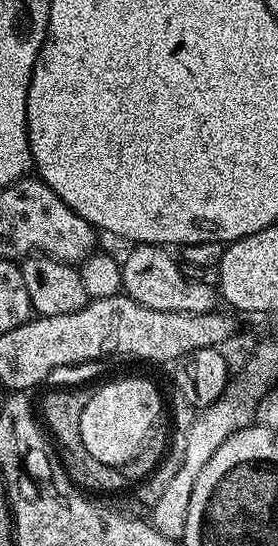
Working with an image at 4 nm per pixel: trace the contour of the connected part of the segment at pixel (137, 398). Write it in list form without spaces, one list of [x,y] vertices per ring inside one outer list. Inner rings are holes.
[[[123,377],[120,381],[111,381],[92,392],[85,406],[85,415],[81,415],[81,443],[85,443],[85,451],[89,451],[93,459],[112,467],[121,467],[135,454],[137,447],[141,447],[141,439],[149,435],[149,427],[153,427],[159,420],[158,387],[143,377]]]

